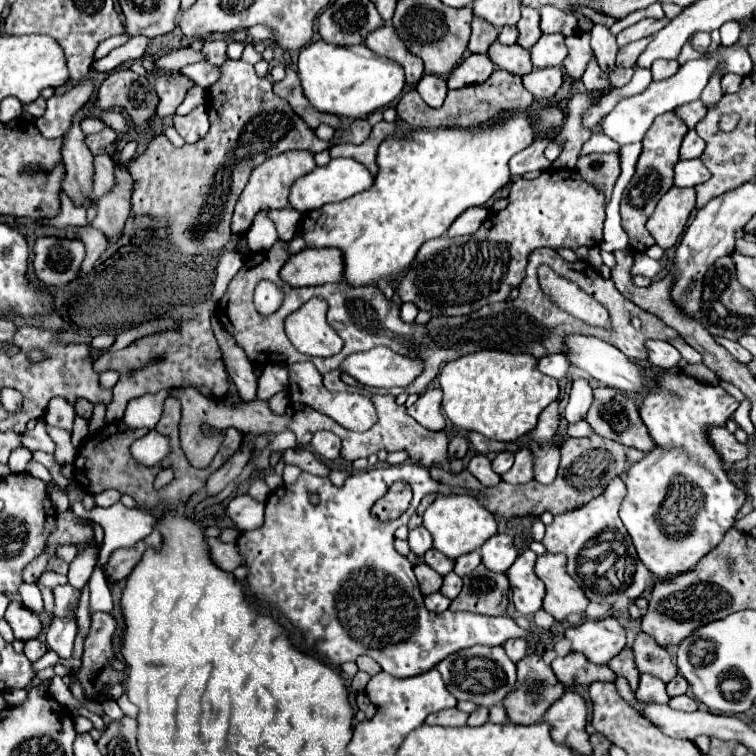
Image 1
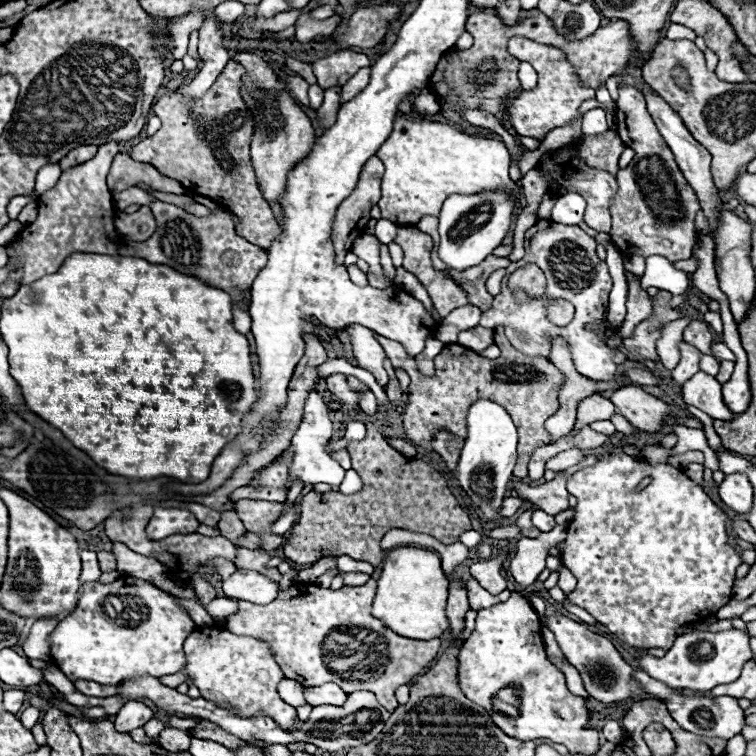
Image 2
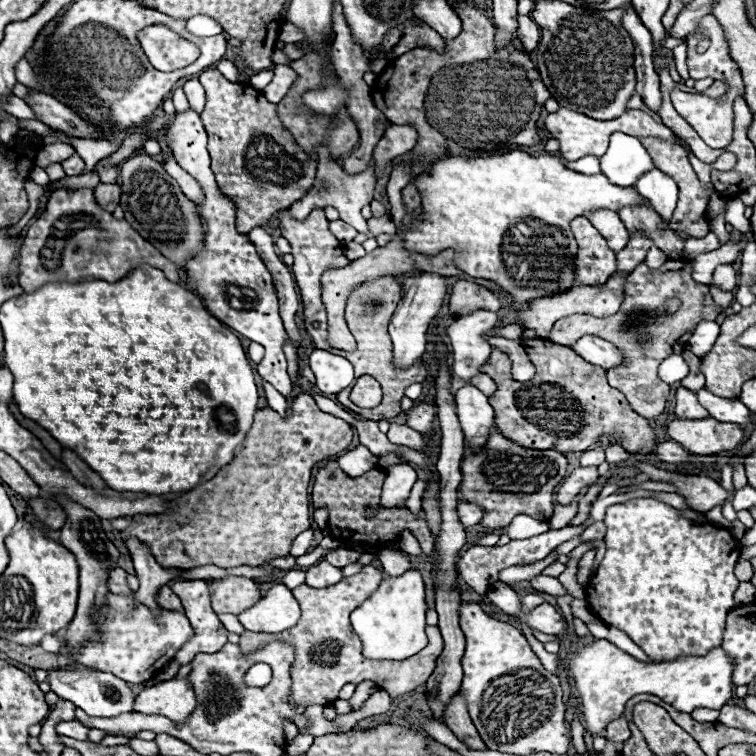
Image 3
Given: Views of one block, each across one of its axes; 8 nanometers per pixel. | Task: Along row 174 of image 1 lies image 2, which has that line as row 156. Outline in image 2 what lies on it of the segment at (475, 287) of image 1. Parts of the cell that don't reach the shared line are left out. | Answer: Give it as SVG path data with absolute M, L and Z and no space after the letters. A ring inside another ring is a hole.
M578 144L570 148L558 148L558 150L548 150L540 156L538 164L534 170L542 172L548 176L548 192L552 192L556 198L564 196L566 192L578 192L586 200L586 212L584 212L584 222L586 226L594 228L596 232L610 232L610 198L616 192L616 178L610 176L610 172L602 172L598 168L590 168L582 164L582 158L578 156Z

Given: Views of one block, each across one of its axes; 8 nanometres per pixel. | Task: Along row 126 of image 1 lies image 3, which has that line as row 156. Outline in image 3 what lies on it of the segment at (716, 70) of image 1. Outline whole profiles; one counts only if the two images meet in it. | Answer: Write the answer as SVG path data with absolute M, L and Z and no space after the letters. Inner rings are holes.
M612 134L610 148L600 158L602 174L622 188L636 184L636 180L652 168L652 158L642 148L640 140L628 134Z

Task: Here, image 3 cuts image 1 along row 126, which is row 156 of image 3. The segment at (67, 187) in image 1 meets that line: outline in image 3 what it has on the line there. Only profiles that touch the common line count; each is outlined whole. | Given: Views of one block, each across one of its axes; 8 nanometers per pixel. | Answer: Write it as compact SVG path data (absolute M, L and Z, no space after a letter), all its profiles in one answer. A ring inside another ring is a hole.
M74 154L74 156L66 158L66 160L62 162L62 166L64 166L66 176L80 176L82 170L84 170L84 160L82 160L78 154Z

